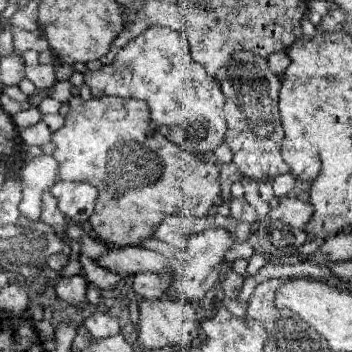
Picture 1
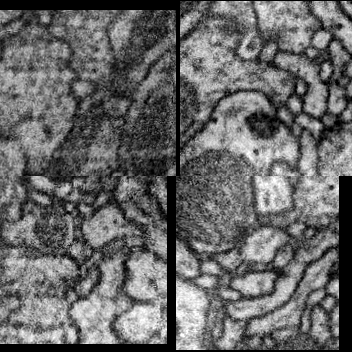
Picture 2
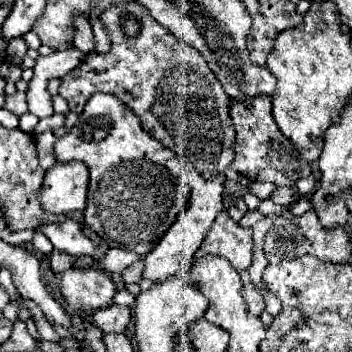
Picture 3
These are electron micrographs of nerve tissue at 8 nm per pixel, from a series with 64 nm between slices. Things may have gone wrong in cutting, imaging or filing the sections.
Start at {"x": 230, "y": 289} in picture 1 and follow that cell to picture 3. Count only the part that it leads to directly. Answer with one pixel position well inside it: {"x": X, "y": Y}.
{"x": 255, "y": 300}

